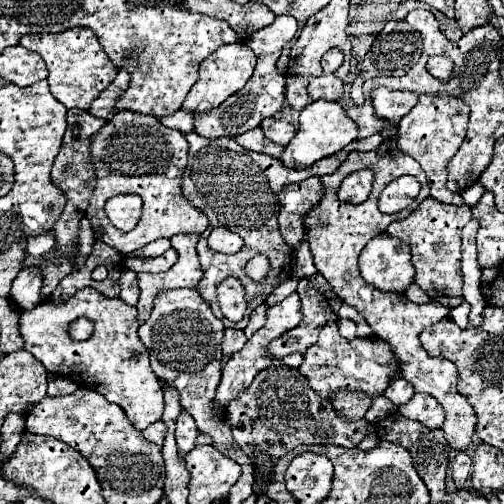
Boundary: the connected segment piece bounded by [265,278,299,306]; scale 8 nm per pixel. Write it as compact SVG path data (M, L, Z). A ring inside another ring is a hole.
M289 278L289 280L281 282L281 284L267 296L265 304L267 304L267 306L275 306L275 304L279 304L281 300L285 300L287 296L291 296L291 294L297 290L297 284L299 284L299 278Z

